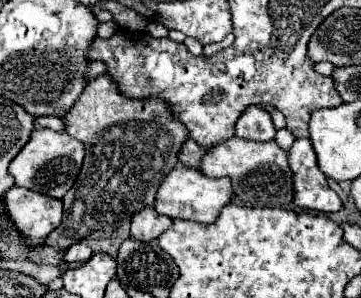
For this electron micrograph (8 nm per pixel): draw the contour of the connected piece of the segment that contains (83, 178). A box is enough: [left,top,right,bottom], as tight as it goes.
[46,75,188,249]

